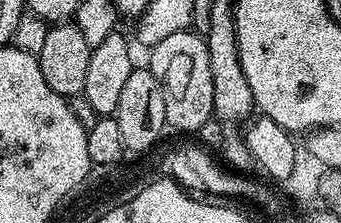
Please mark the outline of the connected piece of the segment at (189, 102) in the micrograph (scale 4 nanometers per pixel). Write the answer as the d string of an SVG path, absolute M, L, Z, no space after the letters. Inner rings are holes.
M194 30L171 34L169 38L164 38L157 42L155 47L150 49L151 61L149 67L152 74L161 82L161 90L165 94L165 118L167 128L176 128L179 132L199 132L207 123L211 116L216 115L215 103L213 102L213 70L209 70L209 50L206 39Z

